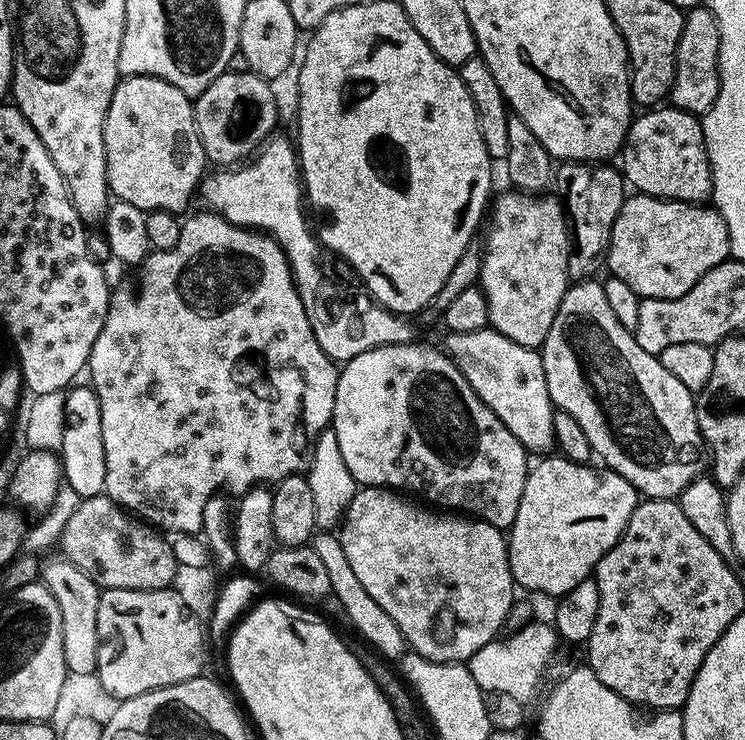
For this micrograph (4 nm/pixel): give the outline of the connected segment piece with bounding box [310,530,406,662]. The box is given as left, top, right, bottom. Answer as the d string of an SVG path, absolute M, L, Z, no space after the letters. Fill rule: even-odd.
M328 530L321 531L319 534L313 535L310 546L316 551L318 558L322 558L322 563L326 565L326 575L330 577L332 596L344 607L349 622L361 632L360 636L385 661L399 661L406 652L406 641L402 630L398 630L394 618L390 618L390 614L386 614L386 610L382 610L382 606L378 606L378 602L374 602L374 598L370 598L370 594L366 594L362 582L358 582L354 569L350 567L350 562L346 559L346 550L342 550L339 535Z

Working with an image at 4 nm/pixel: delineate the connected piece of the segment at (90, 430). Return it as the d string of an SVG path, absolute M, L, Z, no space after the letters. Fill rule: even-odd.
M73 385L64 397L62 444L58 451L65 485L79 499L94 497L104 492L106 478L105 442L102 441L101 406L91 385Z

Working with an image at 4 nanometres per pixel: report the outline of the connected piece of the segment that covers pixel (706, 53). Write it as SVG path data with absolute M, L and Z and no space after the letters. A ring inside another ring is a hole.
M708 7L690 8L684 12L682 38L678 38L676 69L670 93L670 104L687 112L703 114L714 106L720 89L720 35L718 22Z

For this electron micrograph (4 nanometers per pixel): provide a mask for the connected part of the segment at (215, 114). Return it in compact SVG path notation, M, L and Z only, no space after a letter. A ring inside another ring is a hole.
M251 70L243 71L223 72L194 100L198 138L202 138L205 157L216 166L236 166L251 157L258 145L269 139L271 128L276 124L276 100L268 85L271 83Z

